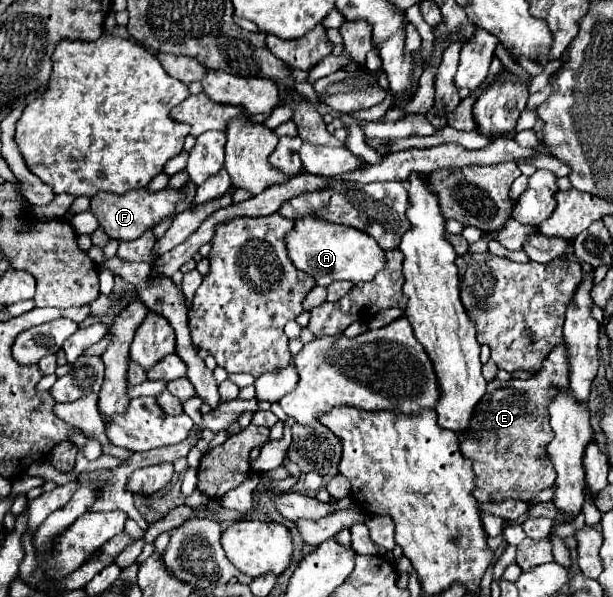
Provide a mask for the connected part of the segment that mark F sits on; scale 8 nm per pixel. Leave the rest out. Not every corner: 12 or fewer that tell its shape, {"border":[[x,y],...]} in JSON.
{"border":[[98,193],[90,211],[108,239],[132,241],[172,215],[182,193]]}

